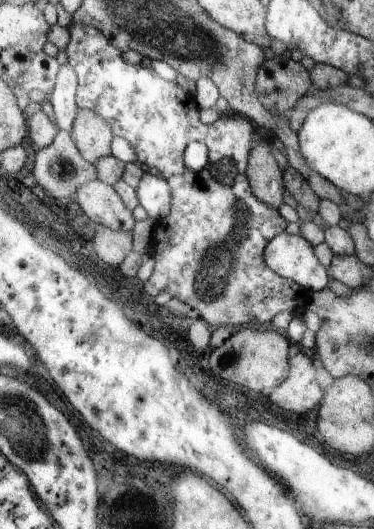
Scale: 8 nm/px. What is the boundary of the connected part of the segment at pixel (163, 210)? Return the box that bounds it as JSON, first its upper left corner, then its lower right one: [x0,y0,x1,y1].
[137,172,171,219]

